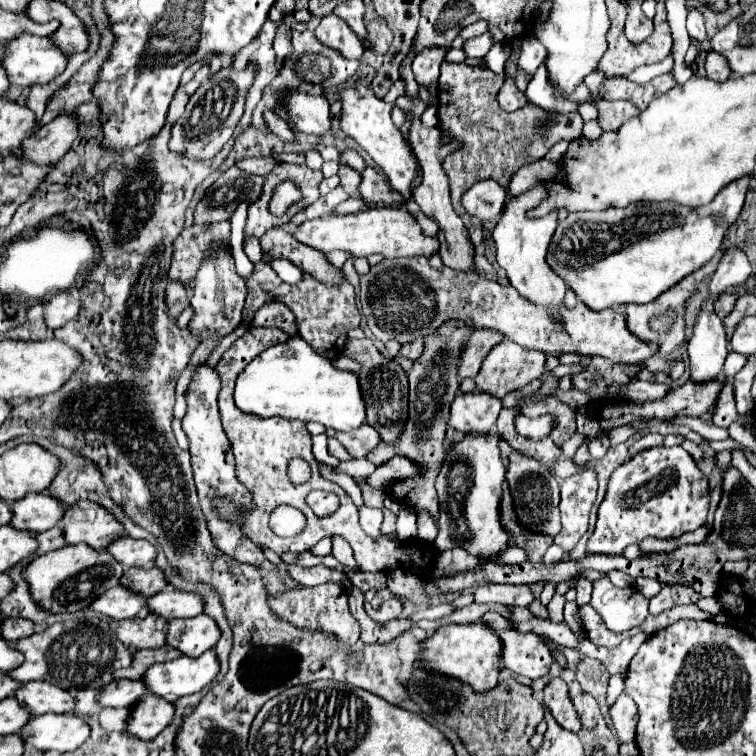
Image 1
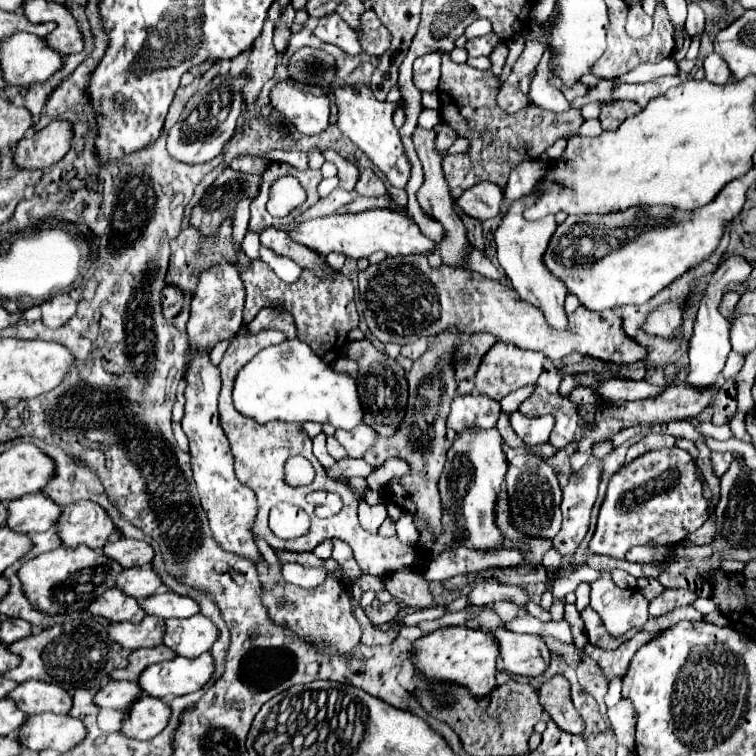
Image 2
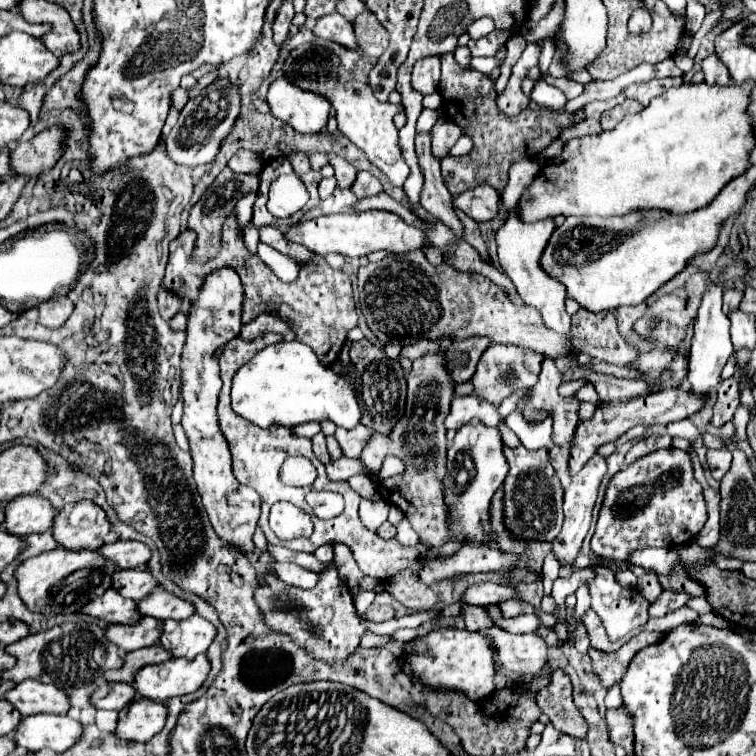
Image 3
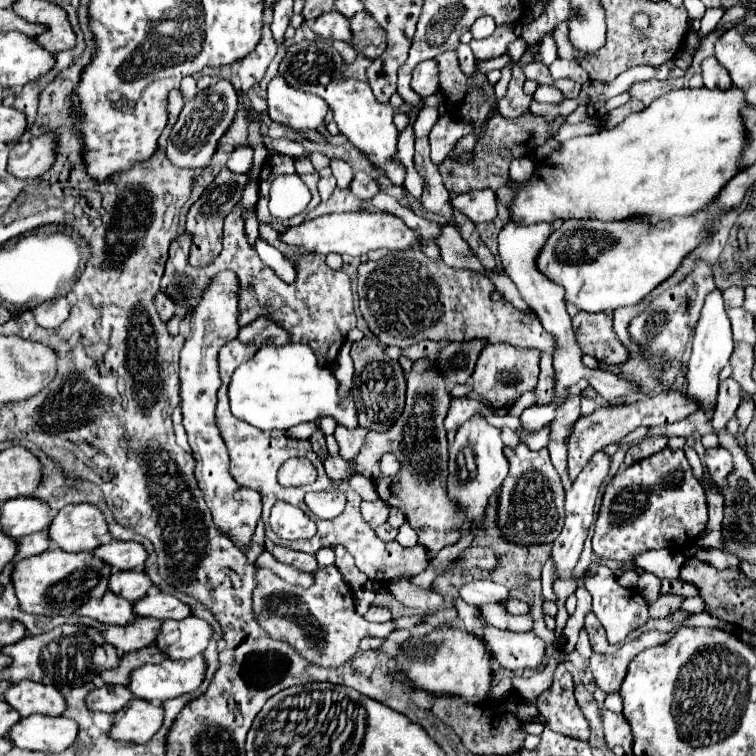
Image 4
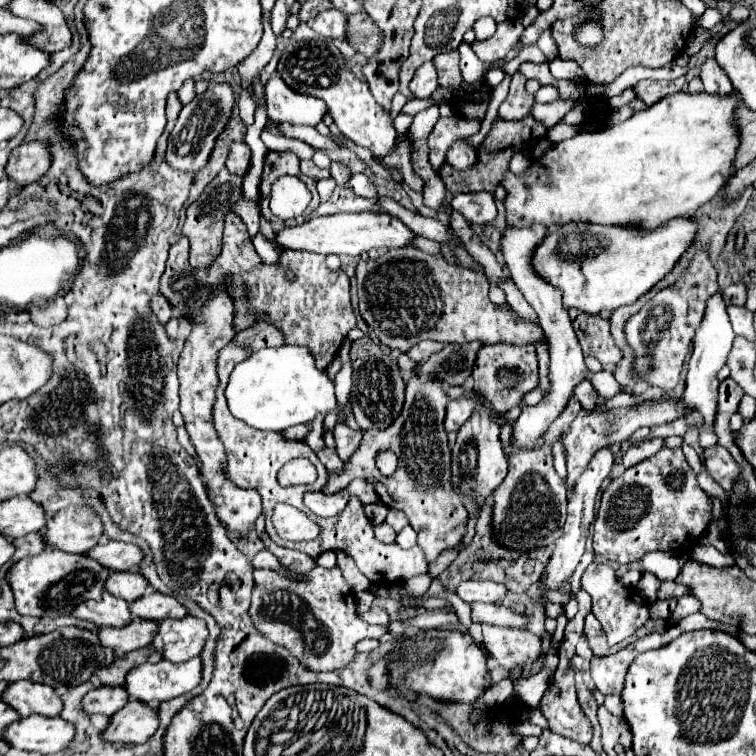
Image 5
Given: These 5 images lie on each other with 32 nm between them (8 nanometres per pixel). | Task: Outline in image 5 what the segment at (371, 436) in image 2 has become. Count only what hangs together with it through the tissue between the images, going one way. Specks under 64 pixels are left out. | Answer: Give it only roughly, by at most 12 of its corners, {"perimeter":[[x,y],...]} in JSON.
{"perimeter":[[344,424],[334,426],[336,454],[340,458],[352,456],[360,436]]}

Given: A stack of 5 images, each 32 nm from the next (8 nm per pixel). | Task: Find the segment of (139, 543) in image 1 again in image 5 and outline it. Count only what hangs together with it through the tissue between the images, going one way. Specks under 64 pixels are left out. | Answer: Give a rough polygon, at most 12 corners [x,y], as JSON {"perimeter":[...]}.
{"perimeter":[[126,542],[98,544],[86,552],[114,572],[134,572],[142,550]]}

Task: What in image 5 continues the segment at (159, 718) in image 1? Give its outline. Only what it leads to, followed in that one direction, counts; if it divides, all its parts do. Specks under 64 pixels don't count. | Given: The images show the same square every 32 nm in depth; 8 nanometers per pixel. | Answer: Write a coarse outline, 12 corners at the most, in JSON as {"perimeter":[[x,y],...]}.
{"perimeter":[[128,700],[108,722],[106,742],[144,744],[158,710]]}

